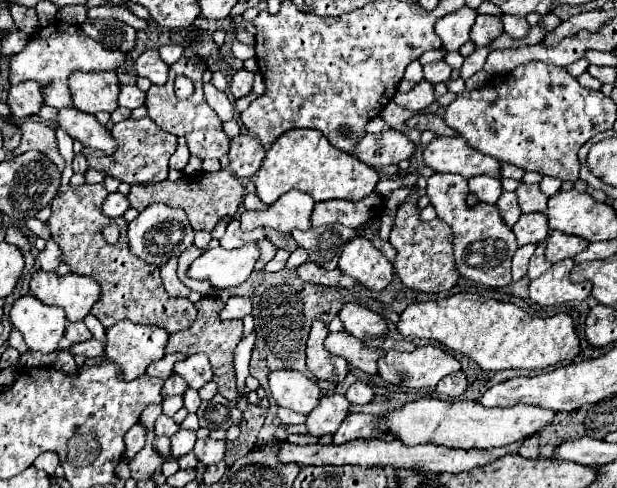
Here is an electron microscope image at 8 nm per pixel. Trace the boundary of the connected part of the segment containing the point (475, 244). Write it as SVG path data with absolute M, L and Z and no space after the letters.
M435 173L427 179L427 195L431 205L437 209L437 217L453 229L455 261L459 273L475 283L483 283L485 287L505 287L511 283L511 259L517 251L515 235L509 227L501 225L501 215L497 215L495 205L479 203L475 207L467 207L467 193L467 181L461 175Z

